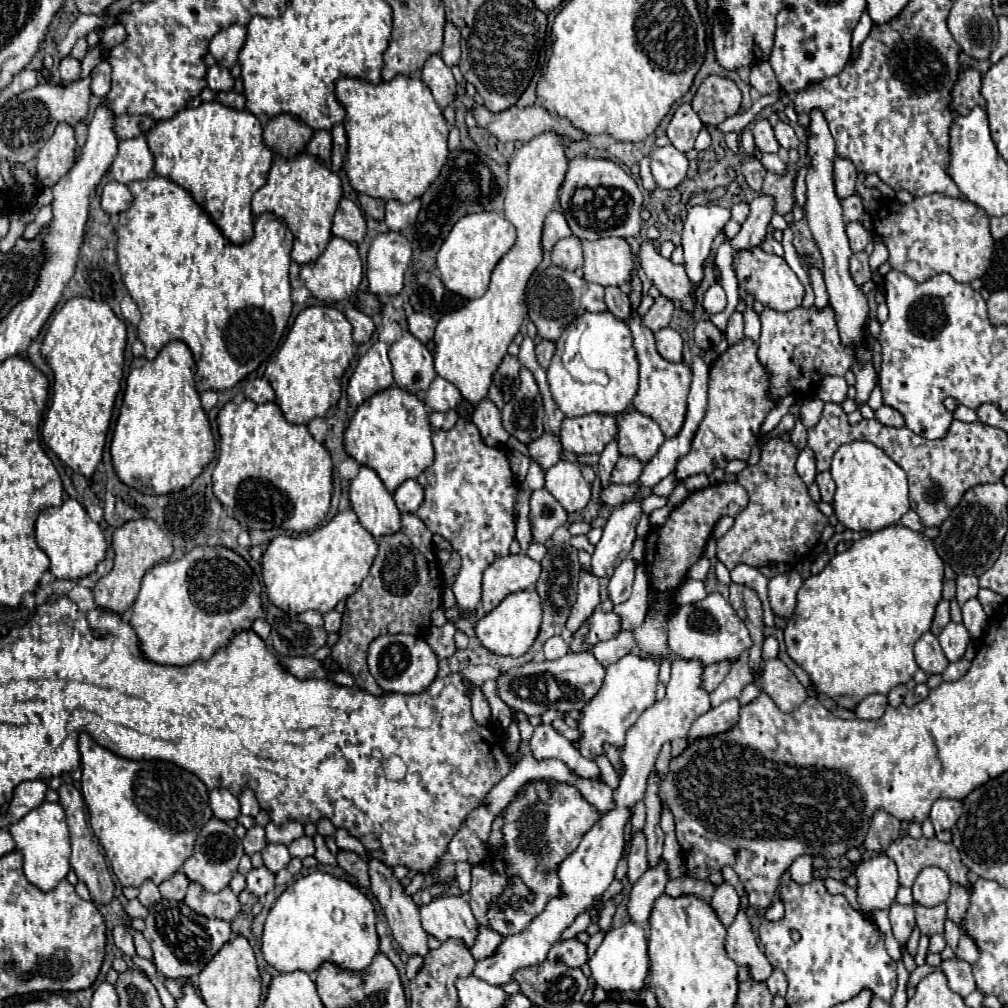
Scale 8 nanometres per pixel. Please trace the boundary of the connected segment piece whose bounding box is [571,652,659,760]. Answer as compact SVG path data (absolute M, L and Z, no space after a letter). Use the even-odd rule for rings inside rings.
M627 654L615 664L605 668L605 678L599 694L587 702L587 706L581 710L577 720L579 738L571 744L581 752L581 756L595 760L605 754L603 746L611 744L619 750L623 746L623 738L627 730L637 722L637 718L655 704L655 686L657 686L657 672L659 662L651 658L643 658L639 654Z

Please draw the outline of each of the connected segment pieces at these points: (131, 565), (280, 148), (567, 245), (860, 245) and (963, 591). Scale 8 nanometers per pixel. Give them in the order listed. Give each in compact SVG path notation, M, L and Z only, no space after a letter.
M139 518L139 520L129 520L123 526L119 526L113 532L111 546L115 550L113 570L95 584L93 594L95 594L95 604L97 606L107 608L107 610L117 612L117 614L123 614L135 602L135 598L139 594L139 584L141 584L143 574L153 564L157 564L161 560L167 560L173 554L173 544L171 544L171 538L157 526L155 520Z
M277 114L263 128L265 144L287 158L303 152L311 136L313 130L293 114Z
M567 236L559 240L551 252L551 262L563 270L579 270L583 266L583 250L581 240L575 236Z
M859 222L847 224L847 236L849 236L849 244L851 244L851 250L853 250L853 252L865 250L865 246L867 246L869 240L871 240L869 232L867 232L867 230L863 228L863 224L859 224Z
M957 576L957 602L965 604L969 598L975 598L979 592L979 582L975 576Z

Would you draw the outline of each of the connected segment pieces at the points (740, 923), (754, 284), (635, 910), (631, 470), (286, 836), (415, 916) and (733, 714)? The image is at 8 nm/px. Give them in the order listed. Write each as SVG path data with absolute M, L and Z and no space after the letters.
M743 910L737 912L733 924L727 928L725 950L727 950L727 956L737 966L749 968L749 976L755 982L765 982L771 976L773 966L767 960L767 956L761 952L761 948L757 946L757 938L755 938L751 924Z
M761 248L743 250L735 256L733 268L737 272L739 286L745 288L747 292L751 292L755 298L759 298L759 302L763 306L769 306L775 310L793 310L793 308L801 306L803 296L805 296L805 288L783 258L779 258L775 254L767 254Z
M661 858L657 866L649 868L635 884L631 890L631 898L627 904L629 916L633 922L647 922L653 902L665 892L665 884L669 882L669 872L667 872L667 862Z
M621 456L617 460L615 470L611 472L611 484L635 484L639 480L641 470L643 470L643 464L639 460Z
M289 820L285 824L273 824L269 822L265 826L267 830L267 842L279 842L279 844L291 844L295 838L301 838L303 836L303 824L301 822L295 822L295 820Z
M367 852L367 854L369 854L367 866L369 866L369 878L371 878L371 892L379 900L381 908L383 908L387 924L393 930L393 938L399 942L399 946L407 954L427 956L427 952L429 952L429 948L427 948L427 932L423 930L423 926L419 922L419 906L415 906L413 898L405 892L401 882L395 878L393 868L389 868L385 862L379 862L379 858L375 858L371 852Z
M727 700L717 708L711 708L709 712L705 712L693 722L687 734L687 740L695 742L699 738L707 738L707 736L715 736L731 730L731 726L735 726L739 720L739 708L741 704L737 700Z

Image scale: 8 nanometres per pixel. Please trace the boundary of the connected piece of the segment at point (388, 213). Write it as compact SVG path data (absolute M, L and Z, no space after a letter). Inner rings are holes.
M415 198L413 202L409 204L403 204L403 202L397 202L397 200L389 200L387 202L387 210L385 210L385 224L389 226L389 230L403 230L407 226L411 226L417 218L417 212L419 212L419 198Z

